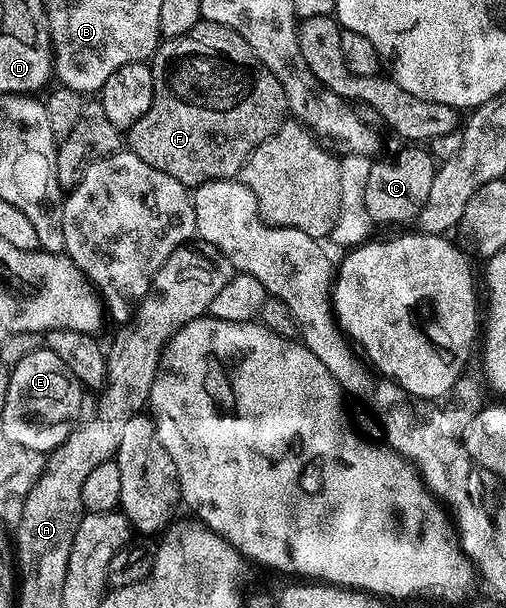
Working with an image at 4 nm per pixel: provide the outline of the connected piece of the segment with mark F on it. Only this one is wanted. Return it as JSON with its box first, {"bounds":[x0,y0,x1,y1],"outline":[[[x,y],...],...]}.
{"bounds":[128,19,287,187],"outline":[[[203,19],[192,27],[192,31],[179,37],[163,40],[155,49],[149,67],[152,71],[152,87],[154,88],[152,107],[148,107],[148,111],[144,111],[144,115],[140,115],[138,122],[128,130],[128,149],[144,163],[148,163],[148,167],[156,167],[156,171],[164,171],[164,175],[172,175],[172,179],[176,179],[181,185],[197,187],[206,181],[229,181],[237,178],[252,155],[252,151],[256,151],[256,147],[260,147],[260,143],[267,141],[281,127],[282,122],[287,120],[286,96],[284,87],[280,87],[280,79],[276,79],[276,75],[272,75],[272,71],[268,71],[268,67],[264,67],[264,63],[260,63],[260,59],[254,54],[252,47],[248,47],[248,43],[244,43],[244,39],[240,39],[240,35],[236,35],[236,31],[232,31],[220,23],[212,23]]]}

